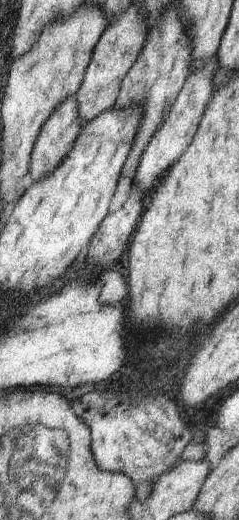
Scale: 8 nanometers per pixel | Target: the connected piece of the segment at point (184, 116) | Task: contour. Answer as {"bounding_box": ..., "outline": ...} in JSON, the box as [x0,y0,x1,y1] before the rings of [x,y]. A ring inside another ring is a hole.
{"bounding_box":[135,55,217,194],"outline":[[[215,55],[202,67],[196,70],[190,70],[184,81],[183,87],[175,97],[175,101],[171,105],[171,109],[167,113],[163,125],[156,132],[150,144],[148,144],[147,152],[144,153],[143,160],[140,161],[139,172],[136,173],[135,187],[143,194],[148,193],[156,181],[164,175],[170,166],[173,166],[179,157],[185,152],[186,146],[193,138],[194,132],[198,127],[202,112],[209,102],[212,89],[212,74],[217,68]]]}

